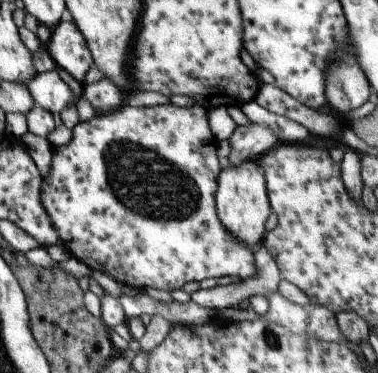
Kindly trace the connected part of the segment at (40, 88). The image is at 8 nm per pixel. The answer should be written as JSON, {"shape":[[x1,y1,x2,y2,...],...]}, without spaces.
{"shape":[[56,67,51,71,36,74,25,84,35,103,40,104,40,107,46,108,56,117,66,106,77,105,80,97,76,96,68,87,68,84,59,76]]}

